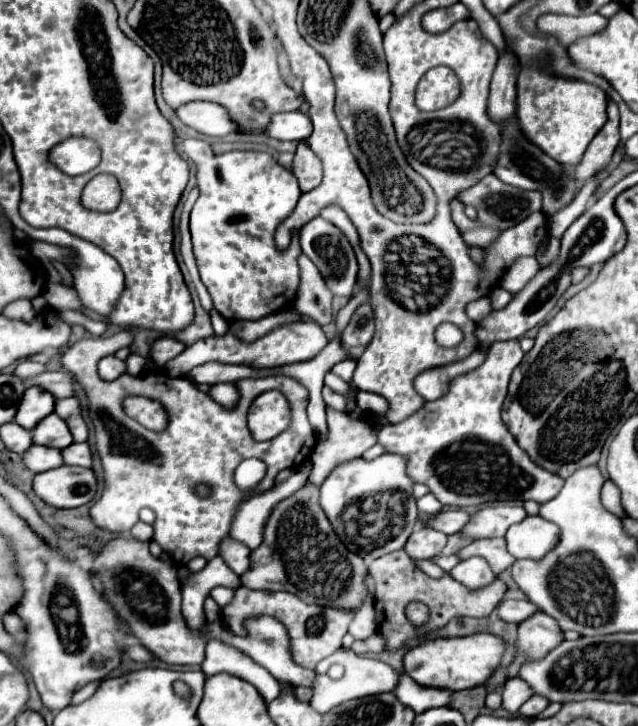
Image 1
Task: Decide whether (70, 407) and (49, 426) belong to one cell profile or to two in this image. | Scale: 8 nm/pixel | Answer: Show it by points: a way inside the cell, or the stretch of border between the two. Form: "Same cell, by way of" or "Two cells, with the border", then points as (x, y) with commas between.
Two cells, with the border (55, 412), (68, 424), (69, 430), (72, 432), (73, 442)

